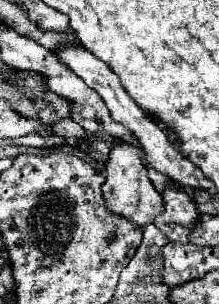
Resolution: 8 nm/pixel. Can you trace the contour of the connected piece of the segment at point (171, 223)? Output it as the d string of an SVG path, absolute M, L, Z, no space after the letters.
M171 180L171 184L163 190L163 202L165 210L155 218L155 226L169 238L169 242L187 244L191 226L195 218L199 218L195 202L191 202L181 184L175 180Z

